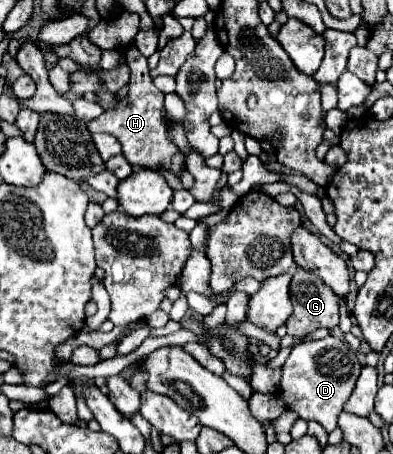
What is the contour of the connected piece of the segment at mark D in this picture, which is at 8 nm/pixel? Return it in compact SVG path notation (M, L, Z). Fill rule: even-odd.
M334 335L306 345L296 345L282 365L280 395L284 397L288 409L292 409L298 417L318 421L330 433L336 427L336 419L342 413L344 403L352 395L360 369L356 353L348 347L348 343Z

